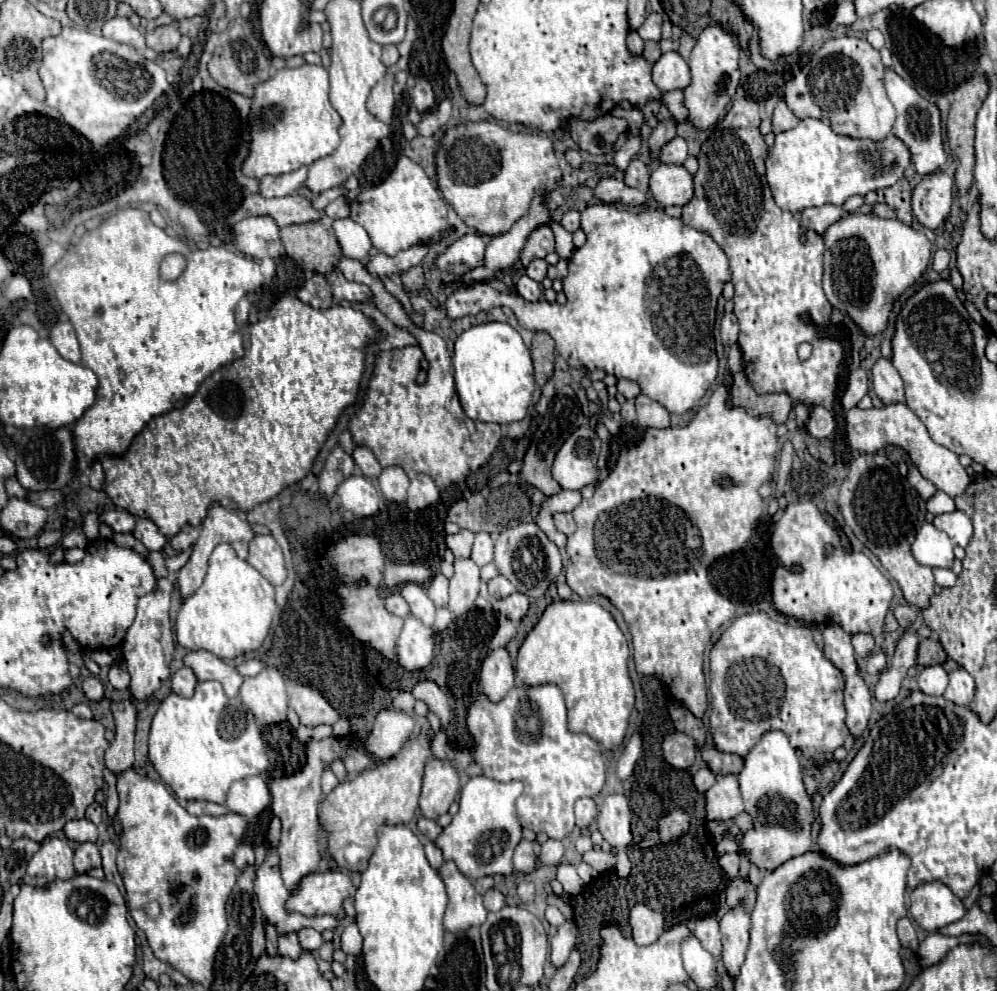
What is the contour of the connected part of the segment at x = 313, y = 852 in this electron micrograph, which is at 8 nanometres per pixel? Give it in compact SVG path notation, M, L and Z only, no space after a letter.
M310 741L306 745L308 761L300 775L292 775L288 779L274 779L270 783L272 795L272 811L282 819L282 837L280 837L280 873L284 877L284 885L290 893L298 889L298 883L304 875L316 873L320 867L320 853L316 849L316 811L322 799L320 791L320 775L326 769L324 765L340 757L338 741Z

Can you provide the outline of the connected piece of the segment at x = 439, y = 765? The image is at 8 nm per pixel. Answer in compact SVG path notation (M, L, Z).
M430 759L424 767L424 781L420 793L420 813L426 819L438 819L456 799L460 779L450 761Z

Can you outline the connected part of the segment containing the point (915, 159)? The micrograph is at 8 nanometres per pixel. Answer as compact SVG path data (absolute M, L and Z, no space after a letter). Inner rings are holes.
M892 69L886 71L886 77L884 77L884 83L886 83L886 91L888 91L888 97L890 101L894 103L896 107L896 123L892 127L892 133L902 139L906 143L906 147L910 149L912 153L912 165L916 169L918 175L928 175L928 173L934 173L938 171L944 163L946 163L946 153L944 153L944 145L942 145L942 131L940 131L940 113L938 113L938 107L932 105L930 101L922 99L918 95L916 89L912 89L902 77L898 77Z

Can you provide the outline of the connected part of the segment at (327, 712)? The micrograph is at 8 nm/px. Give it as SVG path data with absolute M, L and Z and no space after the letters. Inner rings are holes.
M294 685L290 691L290 707L300 717L300 723L306 727L316 725L334 725L340 715L330 707L330 703L308 685Z

